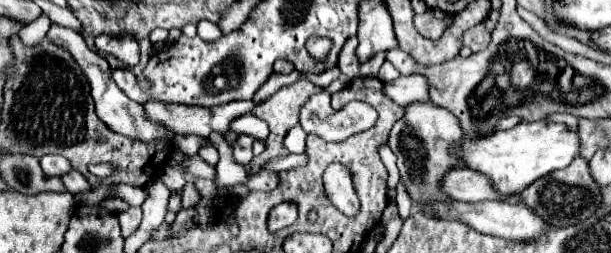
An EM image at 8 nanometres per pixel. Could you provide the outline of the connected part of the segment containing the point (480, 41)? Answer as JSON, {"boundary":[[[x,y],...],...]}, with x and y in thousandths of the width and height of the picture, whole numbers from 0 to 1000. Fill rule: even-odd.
{"boundary":[[[786,91],[786,99],[779,99],[759,130],[759,178],[769,186],[773,202],[789,202],[789,194],[795,194],[802,162],[804,134],[799,130],[799,115],[792,107],[792,91]]]}

